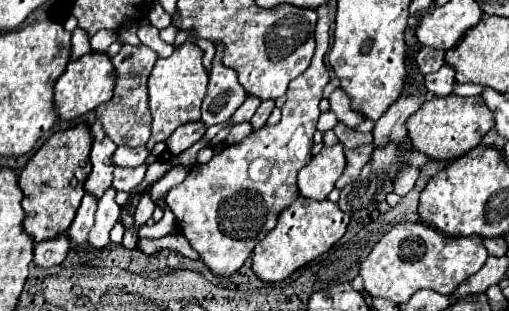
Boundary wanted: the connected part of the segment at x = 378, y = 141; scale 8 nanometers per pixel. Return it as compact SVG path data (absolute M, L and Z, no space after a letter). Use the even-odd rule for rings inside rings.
M424 93L420 95L414 95L414 97L400 97L378 121L376 121L376 127L372 131L374 135L374 147L380 147L380 145L388 145L388 143L400 143L400 145L406 145L410 143L408 139L408 131L404 127L406 119L422 105L424 101Z

